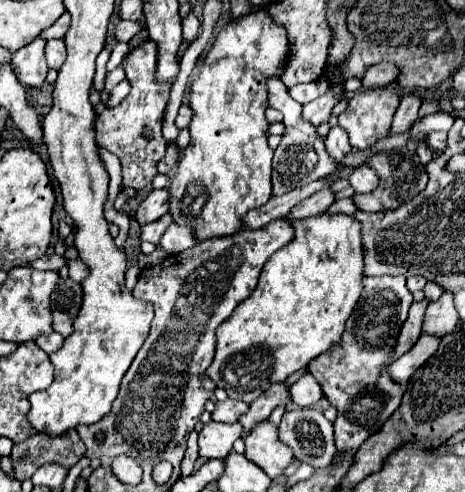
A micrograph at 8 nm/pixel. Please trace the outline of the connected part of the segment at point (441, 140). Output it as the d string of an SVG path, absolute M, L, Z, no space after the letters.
M429 132L429 140L425 140L431 150L441 150L447 144L447 132Z

